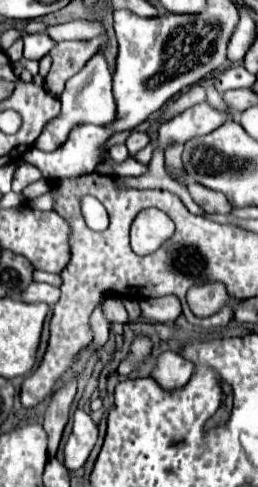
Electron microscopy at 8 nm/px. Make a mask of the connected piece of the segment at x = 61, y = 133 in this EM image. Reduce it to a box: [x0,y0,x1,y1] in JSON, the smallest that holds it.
[34,52,116,152]

